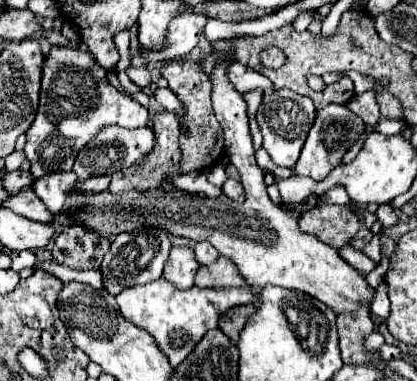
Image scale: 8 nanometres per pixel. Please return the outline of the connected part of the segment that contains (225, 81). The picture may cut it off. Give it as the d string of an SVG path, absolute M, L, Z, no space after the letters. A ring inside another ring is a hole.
M212 50L212 54L216 56L216 66L210 72L214 114L224 130L230 162L240 170L240 182L246 190L246 200L234 202L230 198L200 198L176 188L152 190L150 194L110 194L104 190L94 196L80 196L76 190L72 190L70 198L66 200L66 206L70 208L68 224L84 224L90 230L96 230L98 236L158 226L170 234L192 238L196 242L212 242L222 256L236 262L242 278L246 278L252 286L264 288L266 284L276 284L288 290L306 292L324 302L336 314L354 314L360 304L370 306L376 290L366 282L366 276L342 260L332 246L326 246L318 238L300 232L296 224L298 214L316 206L318 198L306 198L302 204L290 206L274 206L270 202L266 184L262 180L262 170L254 156L246 100L228 78L228 66L234 62L234 54L230 54L230 50Z

